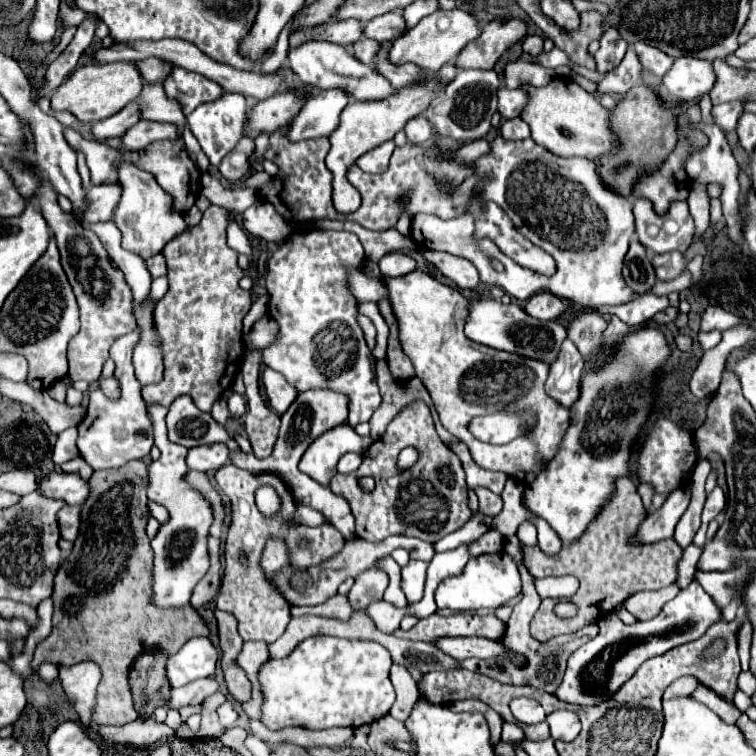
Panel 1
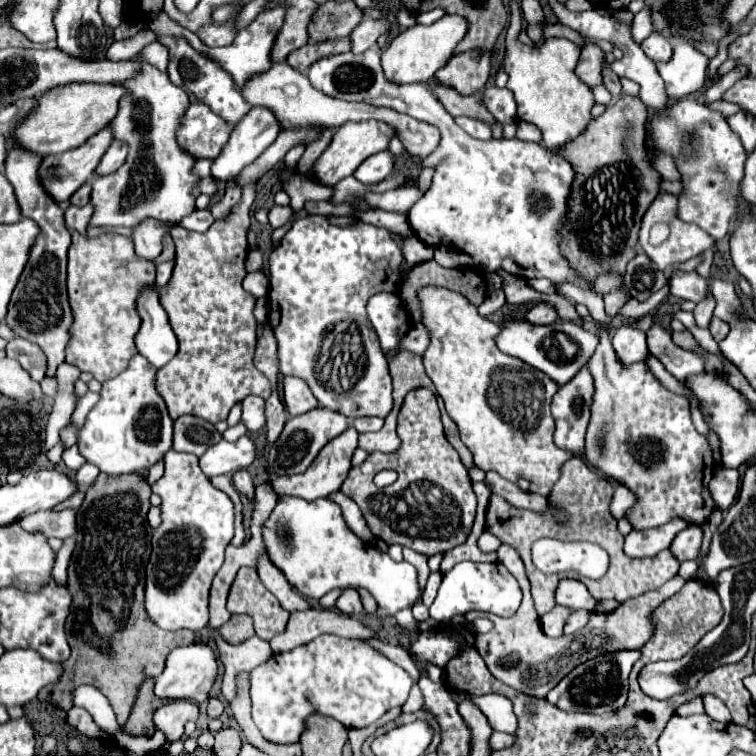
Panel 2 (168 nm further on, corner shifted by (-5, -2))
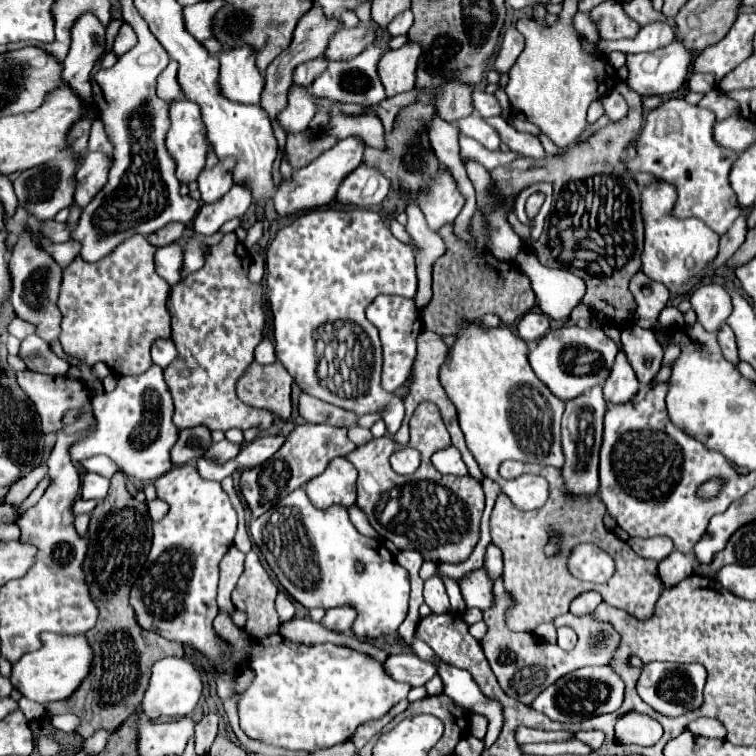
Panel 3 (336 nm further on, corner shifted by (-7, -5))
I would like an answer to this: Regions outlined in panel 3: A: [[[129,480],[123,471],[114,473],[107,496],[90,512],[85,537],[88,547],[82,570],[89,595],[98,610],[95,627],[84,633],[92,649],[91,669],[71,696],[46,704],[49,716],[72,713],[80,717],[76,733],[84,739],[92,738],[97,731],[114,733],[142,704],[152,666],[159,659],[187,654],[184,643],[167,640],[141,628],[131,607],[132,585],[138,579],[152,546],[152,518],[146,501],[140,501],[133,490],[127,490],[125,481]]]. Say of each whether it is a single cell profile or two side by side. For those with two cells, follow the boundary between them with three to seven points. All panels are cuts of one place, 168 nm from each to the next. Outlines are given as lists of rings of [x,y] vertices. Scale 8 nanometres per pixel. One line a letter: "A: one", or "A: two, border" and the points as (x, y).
A: one

